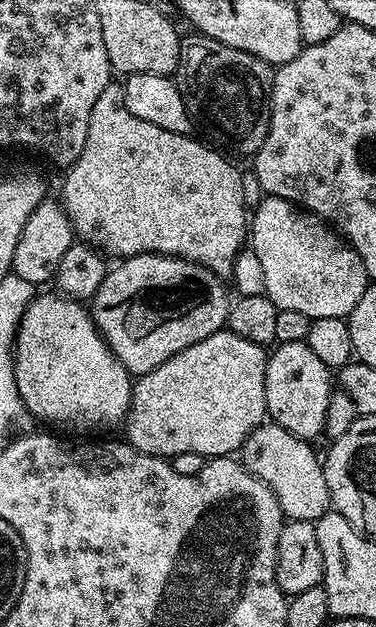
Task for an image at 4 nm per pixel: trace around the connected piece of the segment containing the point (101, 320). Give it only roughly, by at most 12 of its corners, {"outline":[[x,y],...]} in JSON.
{"outline":[[190,259],[106,270],[93,324],[130,376],[228,324],[226,280]]}

